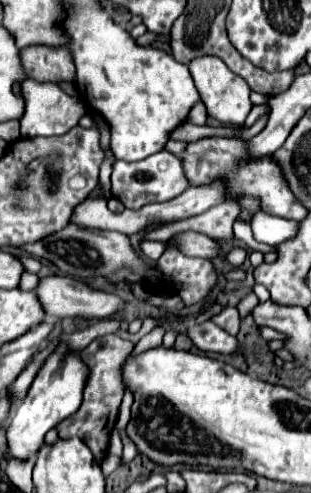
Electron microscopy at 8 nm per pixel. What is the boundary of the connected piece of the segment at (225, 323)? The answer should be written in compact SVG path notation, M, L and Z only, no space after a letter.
M226 306L217 315L211 318L213 322L218 322L218 326L229 334L236 336L240 330L240 316L236 307Z

